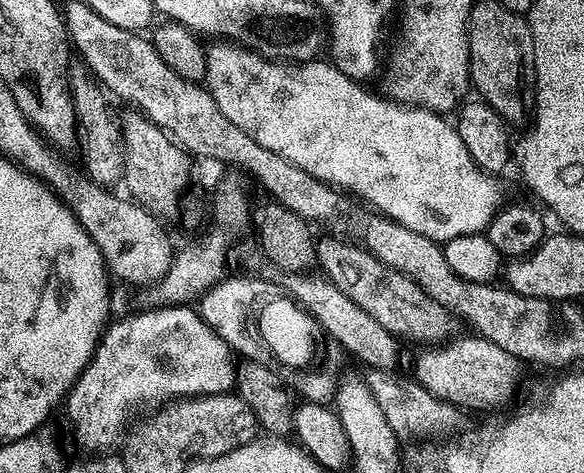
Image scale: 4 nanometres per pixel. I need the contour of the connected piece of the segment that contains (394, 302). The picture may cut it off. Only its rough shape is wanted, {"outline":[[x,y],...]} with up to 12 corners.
{"outline":[[316,238],[316,264],[398,339],[439,343],[458,318],[360,244]]}

